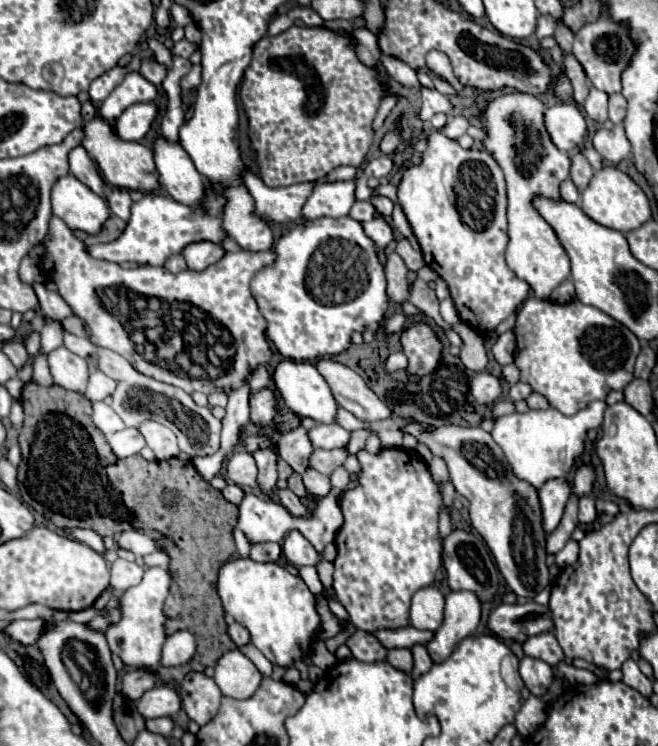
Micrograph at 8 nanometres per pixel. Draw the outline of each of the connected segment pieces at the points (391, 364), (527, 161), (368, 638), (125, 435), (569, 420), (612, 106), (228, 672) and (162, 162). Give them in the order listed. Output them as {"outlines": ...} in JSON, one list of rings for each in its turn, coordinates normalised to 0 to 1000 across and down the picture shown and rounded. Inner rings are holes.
{"outlines":[[[[596,472],[587,483],[587,493],[590,499],[599,499],[599,496],[617,496],[620,493],[620,480],[611,475],[611,472]]],[[[778,123],[745,134],[739,145],[723,153],[729,172],[739,177],[733,196],[754,212],[772,247],[775,324],[769,332],[769,351],[787,373],[805,381],[818,399],[833,399],[836,391],[866,370],[863,340],[839,303],[812,279],[815,263],[851,268],[851,247],[866,236],[866,209],[839,193],[839,185],[827,172],[827,150],[830,142],[815,129]],[[769,190],[784,190],[784,196],[772,201],[766,198]]],[[[544,845],[526,863],[535,871],[535,879],[550,887],[587,885],[587,877],[590,877],[590,871],[565,850],[550,847],[550,845]]],[[[188,574],[176,582],[170,582],[164,587],[164,595],[170,601],[170,609],[176,611],[176,617],[188,617],[188,614],[198,614],[204,609],[210,609],[222,592],[219,587],[213,584],[213,579],[207,574]]],[[[900,539],[878,550],[872,558],[860,558],[845,547],[833,550],[802,550],[781,552],[763,558],[751,566],[748,587],[763,601],[769,617],[775,619],[778,635],[787,643],[809,649],[809,654],[821,657],[833,643],[863,641],[869,630],[881,622],[881,611],[888,609],[888,595],[897,574],[912,574],[918,563],[918,539]]],[[[930,126],[924,147],[927,147],[927,161],[933,166],[948,164],[948,150],[951,150],[951,134],[948,134],[948,129],[945,126]]],[[[365,871],[343,874],[328,890],[325,914],[331,917],[340,933],[374,938],[389,928],[398,914],[398,903]]],[[[240,182],[231,196],[234,220],[240,231],[243,249],[264,268],[298,276],[310,263],[310,239],[298,231],[286,204],[280,204],[274,190],[258,190],[249,182]]]]}

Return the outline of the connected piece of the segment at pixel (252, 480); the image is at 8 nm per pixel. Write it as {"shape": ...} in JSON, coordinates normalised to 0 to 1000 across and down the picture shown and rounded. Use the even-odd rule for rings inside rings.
{"shape":[[[356,606],[343,619],[343,641],[362,649],[365,654],[389,654],[389,619],[374,606]]]}

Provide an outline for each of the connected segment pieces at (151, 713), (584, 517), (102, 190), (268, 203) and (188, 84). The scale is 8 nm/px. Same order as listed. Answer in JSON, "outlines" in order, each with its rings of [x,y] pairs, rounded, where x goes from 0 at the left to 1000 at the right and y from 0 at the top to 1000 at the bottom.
{"outlines":[[[[240,917],[231,925],[219,928],[219,933],[210,938],[210,954],[219,962],[243,962],[243,960],[261,960],[277,949],[277,938],[271,928],[252,917]]],[[[884,665],[881,668],[881,686],[878,686],[878,700],[881,702],[900,702],[906,694],[906,676],[900,668]]],[[[116,196],[106,204],[106,233],[116,236],[122,244],[128,244],[152,265],[161,268],[161,247],[158,247],[152,231],[146,228],[143,217],[137,214],[137,209],[131,206],[131,201],[125,196]]],[[[368,228],[368,244],[386,265],[389,290],[410,292],[426,300],[450,298],[459,290],[462,268],[471,263],[477,247],[447,247],[438,252],[410,252],[398,244],[395,233]]],[[[304,86],[301,88],[292,88],[292,94],[283,102],[277,102],[277,107],[274,107],[277,121],[301,118],[301,113],[304,113]]]]}

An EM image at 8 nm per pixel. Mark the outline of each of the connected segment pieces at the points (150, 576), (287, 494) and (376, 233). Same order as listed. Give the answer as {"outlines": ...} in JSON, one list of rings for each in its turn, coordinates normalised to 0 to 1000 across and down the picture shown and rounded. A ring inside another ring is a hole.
{"outlines":[[[[234,759],[234,761],[222,761],[219,777],[210,786],[195,788],[185,796],[185,823],[188,826],[176,839],[170,839],[161,847],[161,855],[164,855],[167,871],[179,877],[188,890],[204,893],[204,895],[222,895],[222,898],[234,898],[243,890],[243,871],[252,858],[252,850],[249,850],[252,826],[246,823],[246,812],[255,799],[258,783],[261,783],[261,772],[255,761]]],[[[416,654],[416,662],[419,662],[419,668],[429,673],[429,678],[441,689],[447,689],[453,694],[471,694],[474,692],[474,684],[465,676],[459,676],[456,668],[444,657],[422,657],[422,654]]],[[[571,290],[568,295],[553,298],[550,303],[553,303],[553,311],[571,324],[574,332],[587,332],[599,322],[596,303],[593,303],[593,298],[587,298],[584,290]]]]}

